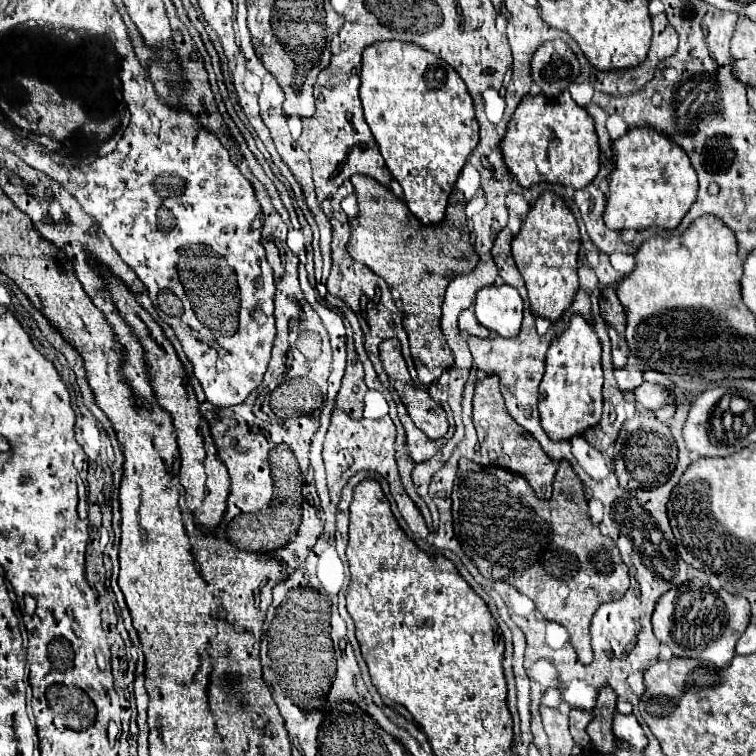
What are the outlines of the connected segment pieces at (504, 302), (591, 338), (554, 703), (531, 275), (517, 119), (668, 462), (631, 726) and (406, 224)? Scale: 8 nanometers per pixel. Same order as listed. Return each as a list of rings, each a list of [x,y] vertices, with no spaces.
[[[510,285],[482,287],[476,293],[476,317],[484,327],[500,337],[516,337],[520,333],[522,309],[522,297]]]
[[[580,315],[570,319],[570,325],[556,335],[546,355],[546,371],[540,383],[540,423],[550,439],[568,441],[574,435],[582,435],[588,427],[594,427],[602,417],[602,363],[600,363],[602,343],[594,331],[594,327]]]
[[[548,689],[546,695],[542,697],[542,705],[546,705],[546,707],[554,707],[554,709],[558,709],[560,703],[562,703],[562,695],[560,695],[558,689]]]
[[[544,191],[528,211],[520,233],[512,241],[512,255],[526,281],[534,315],[556,323],[572,305],[574,293],[578,291],[578,251],[580,235],[572,211],[560,195]]]
[[[562,91],[554,99],[542,93],[526,95],[508,121],[508,131],[500,147],[508,171],[522,187],[532,187],[538,181],[544,181],[582,189],[594,181],[600,169],[600,147],[594,119],[570,97],[568,91]]]
[[[638,411],[622,425],[614,449],[614,473],[624,489],[654,489],[666,483],[666,473],[674,473],[678,463],[678,445],[670,427],[660,423],[652,411]]]
[[[616,713],[616,717],[614,717],[614,735],[618,739],[628,741],[628,745],[634,747],[634,749],[644,751],[648,747],[648,739],[646,739],[646,735],[644,735],[644,731],[638,725],[634,715],[620,715],[620,713]]]
[[[366,175],[352,177],[358,195],[358,225],[352,229],[348,253],[358,263],[370,267],[394,291],[404,305],[404,329],[410,337],[410,351],[422,383],[430,385],[440,379],[442,371],[454,365],[454,355],[440,331],[442,299],[450,279],[458,273],[458,263],[476,263],[474,247],[466,221],[444,219],[438,225],[422,225],[388,187]]]

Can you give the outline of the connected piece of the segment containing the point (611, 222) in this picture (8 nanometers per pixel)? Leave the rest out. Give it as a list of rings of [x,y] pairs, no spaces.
[[[652,127],[630,129],[612,143],[616,155],[610,175],[610,195],[604,223],[614,231],[624,229],[676,229],[698,195],[696,171],[682,147]]]

